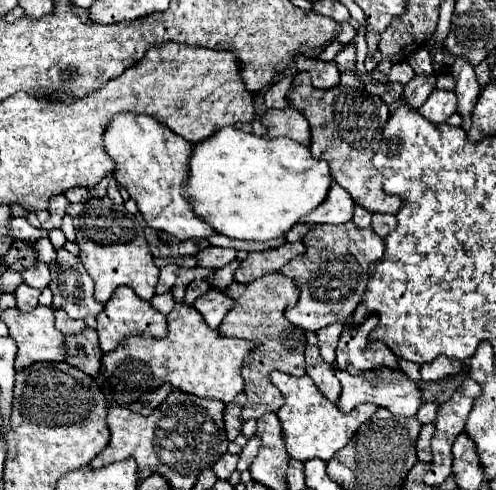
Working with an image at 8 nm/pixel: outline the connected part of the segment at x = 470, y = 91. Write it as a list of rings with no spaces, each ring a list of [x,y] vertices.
[[[456,58],[452,66],[452,74],[456,78],[454,94],[458,96],[458,114],[462,116],[460,128],[468,132],[472,126],[472,110],[474,110],[476,98],[480,96],[480,84],[476,82],[474,68],[470,66],[470,62],[464,62],[464,58]]]

